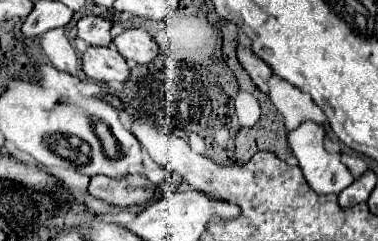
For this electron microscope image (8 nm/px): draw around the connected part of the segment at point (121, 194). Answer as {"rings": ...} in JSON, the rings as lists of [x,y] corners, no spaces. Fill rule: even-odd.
{"rings":[[[95,175],[89,183],[89,193],[111,205],[127,207],[135,203],[147,203],[153,197],[155,185],[143,175],[125,175],[121,179],[109,179],[107,175]]]}

